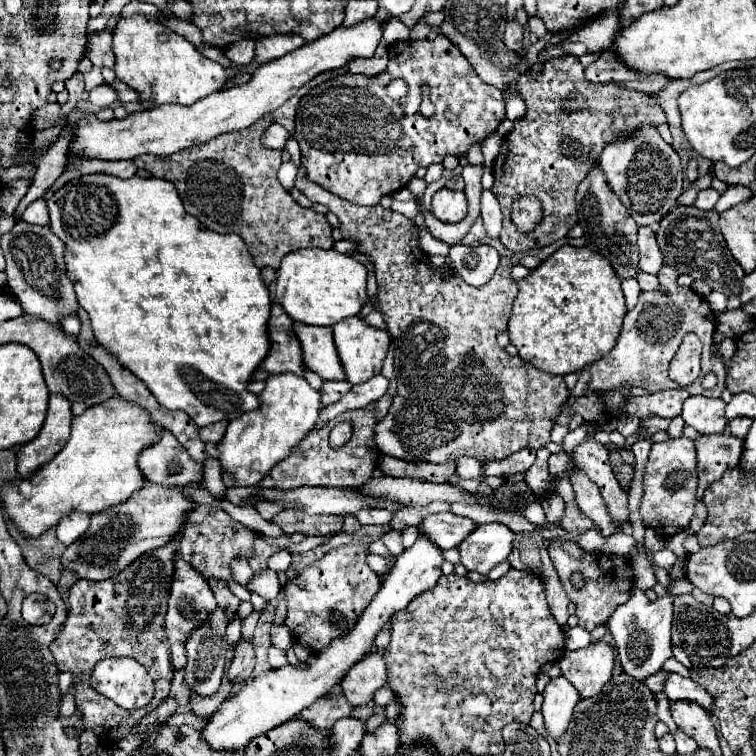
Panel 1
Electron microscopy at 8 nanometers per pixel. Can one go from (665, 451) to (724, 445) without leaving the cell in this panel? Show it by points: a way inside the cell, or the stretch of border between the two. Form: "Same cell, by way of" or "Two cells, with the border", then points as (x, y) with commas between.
Two cells, with the border (695, 440), (695, 449), (697, 450), (698, 477), (698, 485), (695, 499), (697, 501)

